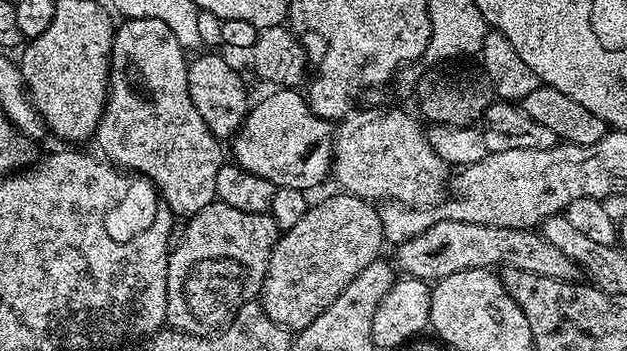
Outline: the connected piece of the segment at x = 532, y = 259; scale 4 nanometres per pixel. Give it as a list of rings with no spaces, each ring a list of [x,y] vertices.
[[[448,218],[437,220],[425,232],[409,240],[398,243],[394,261],[406,277],[420,278],[423,282],[434,284],[453,272],[466,274],[472,270],[488,268],[506,268],[524,270],[537,276],[549,276],[562,282],[579,282],[581,271],[579,265],[561,248],[549,244],[538,229],[501,228],[489,224],[465,224],[461,220]]]

